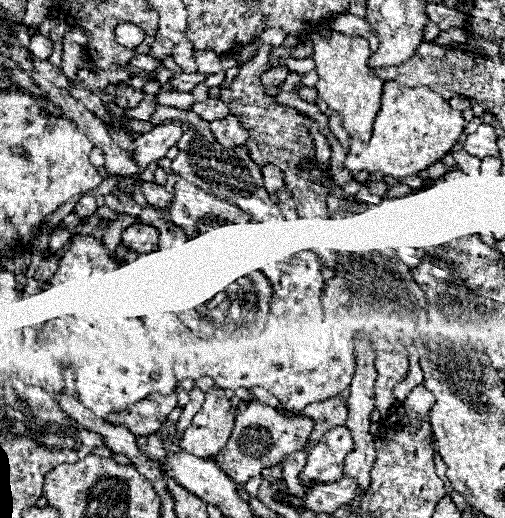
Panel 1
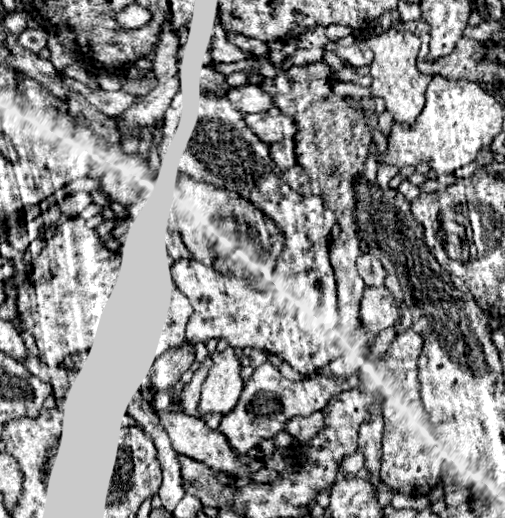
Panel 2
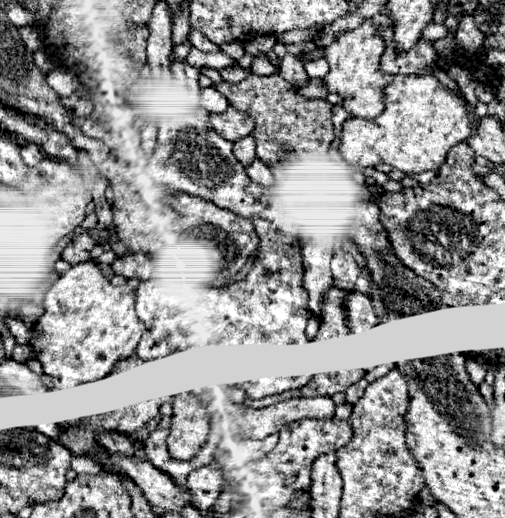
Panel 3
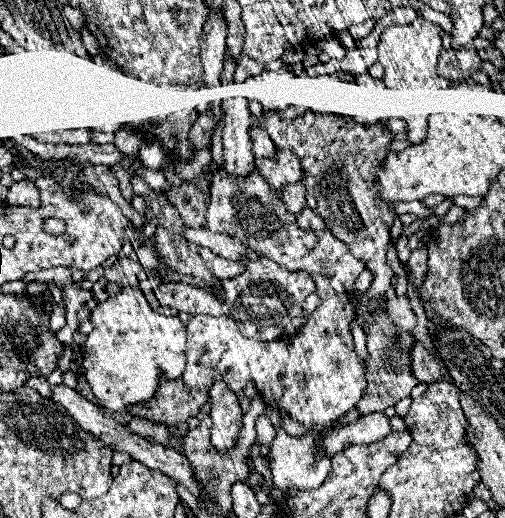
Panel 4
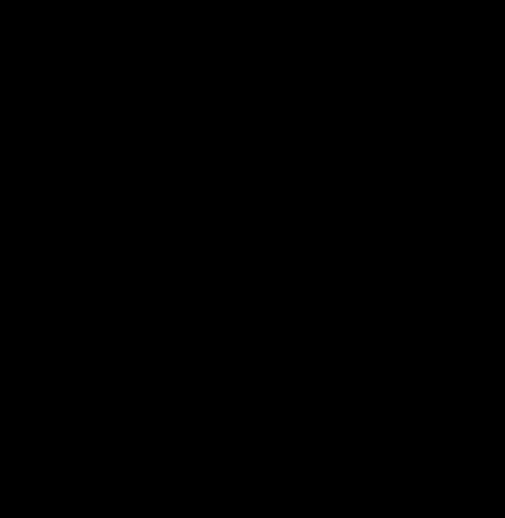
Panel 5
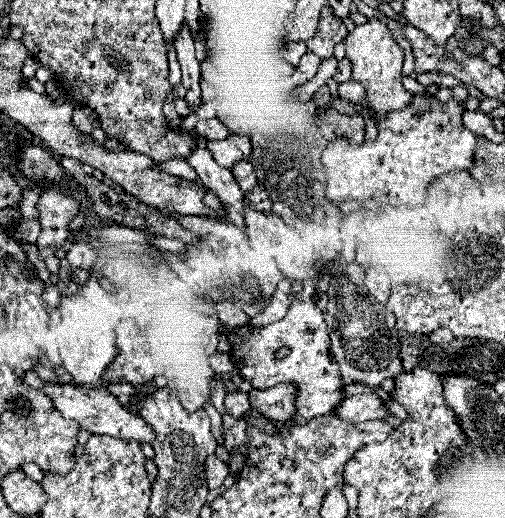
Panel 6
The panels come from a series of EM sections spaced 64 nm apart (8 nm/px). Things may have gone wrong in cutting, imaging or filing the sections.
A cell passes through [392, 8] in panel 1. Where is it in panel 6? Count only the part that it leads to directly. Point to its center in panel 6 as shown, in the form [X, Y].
[438, 18]

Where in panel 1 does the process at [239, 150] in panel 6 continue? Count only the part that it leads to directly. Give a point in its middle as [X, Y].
[229, 133]

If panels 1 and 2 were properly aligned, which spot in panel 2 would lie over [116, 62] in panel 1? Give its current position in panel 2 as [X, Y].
[119, 49]

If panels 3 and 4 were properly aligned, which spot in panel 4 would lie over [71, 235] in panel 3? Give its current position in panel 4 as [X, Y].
[113, 255]

